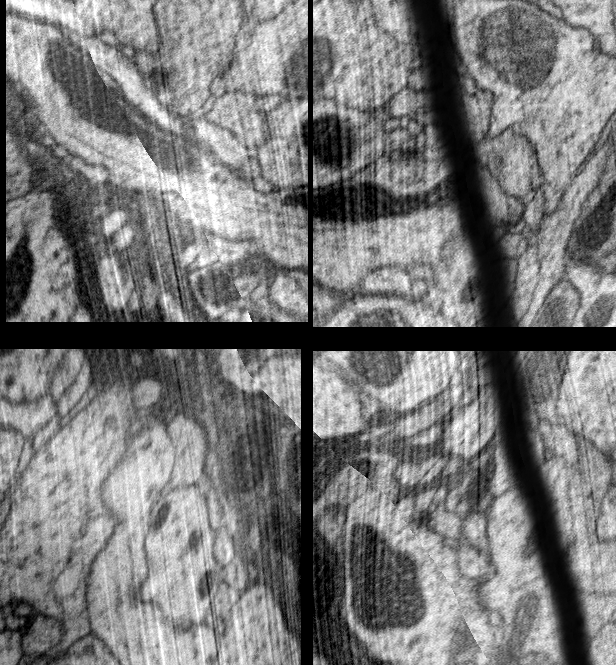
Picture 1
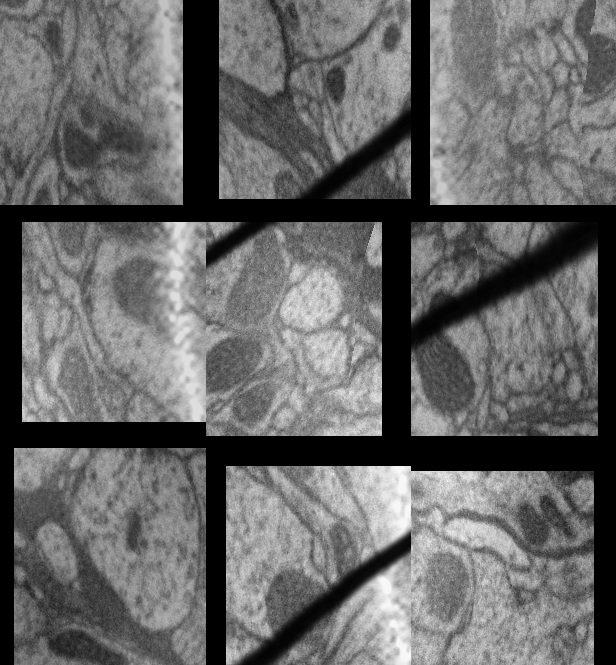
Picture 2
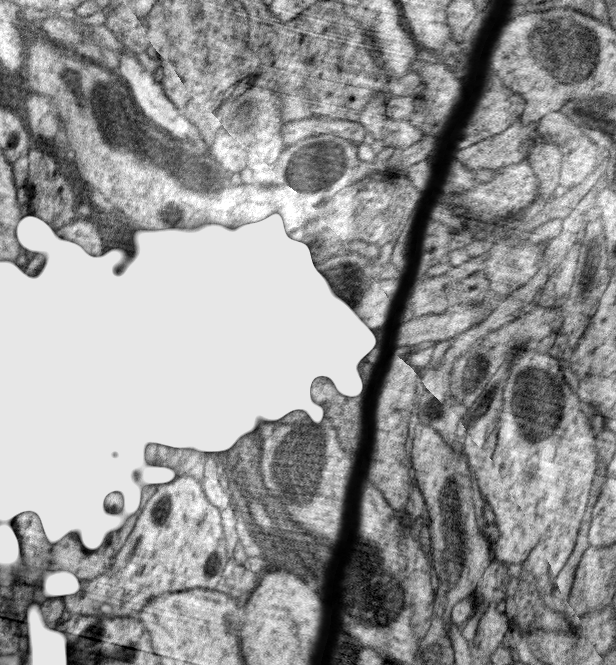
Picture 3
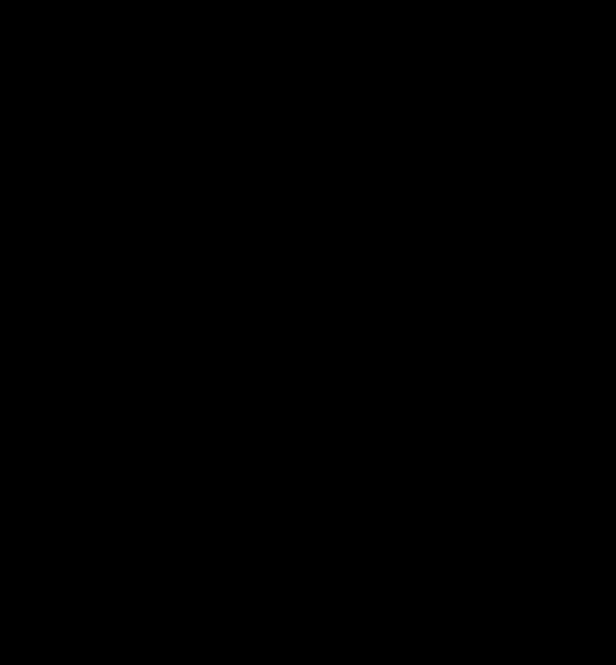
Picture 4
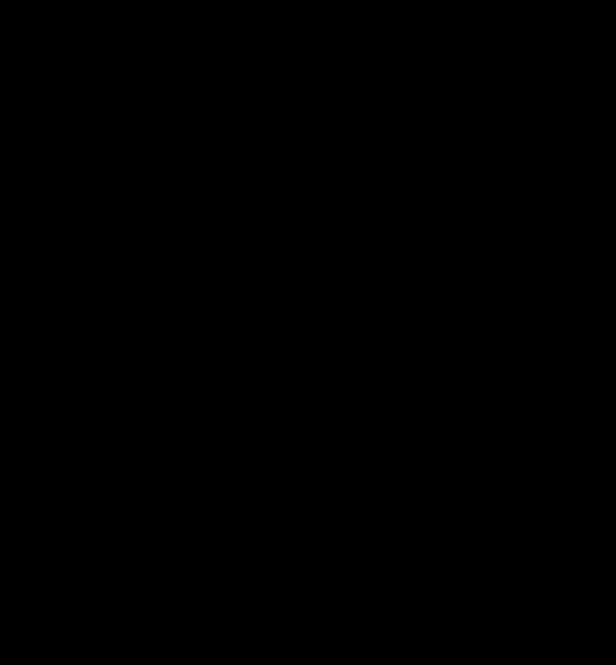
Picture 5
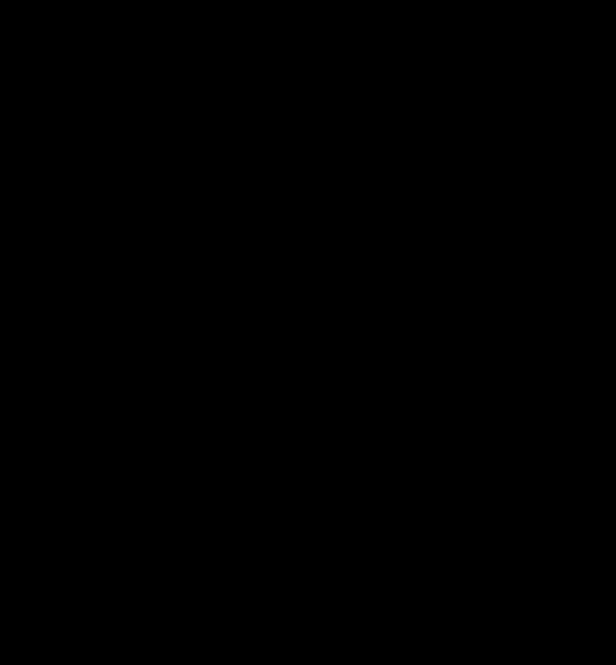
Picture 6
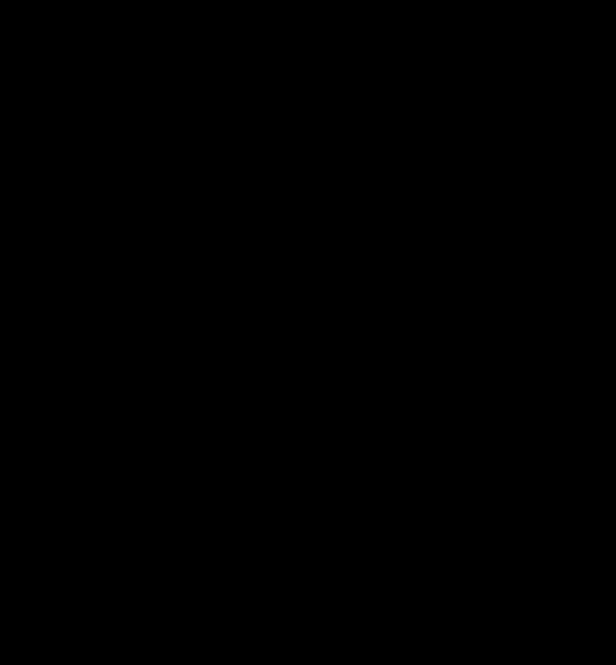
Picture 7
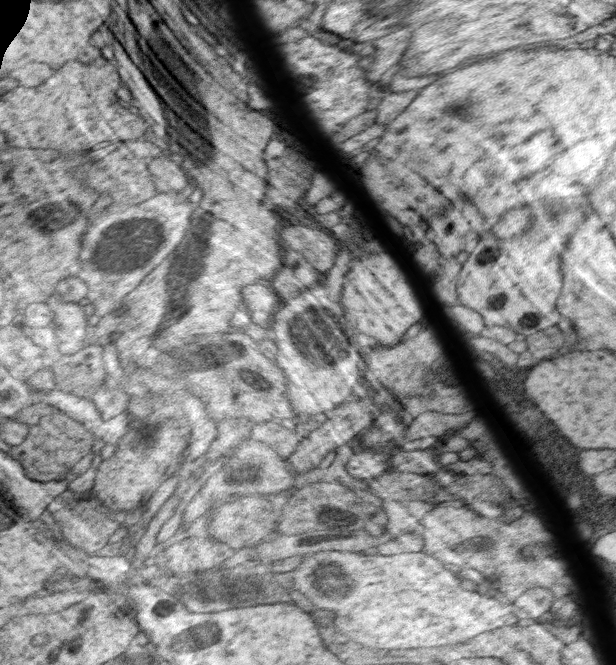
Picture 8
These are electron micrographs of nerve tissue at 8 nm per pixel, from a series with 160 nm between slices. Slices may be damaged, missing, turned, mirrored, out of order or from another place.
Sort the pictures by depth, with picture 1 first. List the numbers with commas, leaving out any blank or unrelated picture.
1, 8, 3, 2

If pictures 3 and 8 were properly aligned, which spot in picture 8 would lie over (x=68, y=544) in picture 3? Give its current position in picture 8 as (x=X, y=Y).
(x=578, y=123)

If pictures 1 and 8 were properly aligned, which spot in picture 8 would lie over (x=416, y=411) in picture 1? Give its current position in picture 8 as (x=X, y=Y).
(x=370, y=387)

